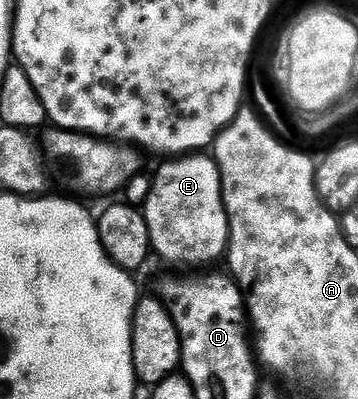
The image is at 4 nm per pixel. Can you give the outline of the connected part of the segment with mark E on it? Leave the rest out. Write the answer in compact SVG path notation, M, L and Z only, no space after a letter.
M178 155L167 161L170 161L167 165L159 167L158 174L153 174L150 193L144 202L151 250L166 261L184 265L204 265L208 261L218 261L221 257L223 260L230 248L230 224L226 204L222 201L222 172L218 164L210 155Z

